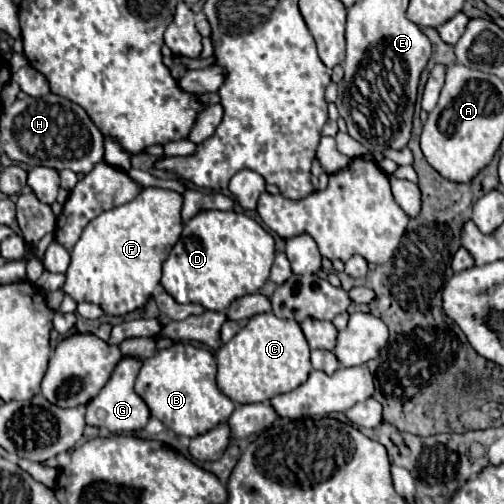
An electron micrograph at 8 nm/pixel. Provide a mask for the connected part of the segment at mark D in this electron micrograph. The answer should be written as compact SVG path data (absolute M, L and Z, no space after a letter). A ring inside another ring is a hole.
M201 210L183 226L183 234L179 242L173 246L171 254L163 262L161 286L181 304L197 302L205 310L225 312L231 306L231 302L235 302L245 294L255 294L267 282L273 258L275 258L273 236L261 224L257 224L251 216L239 214L233 210L227 210L227 212Z

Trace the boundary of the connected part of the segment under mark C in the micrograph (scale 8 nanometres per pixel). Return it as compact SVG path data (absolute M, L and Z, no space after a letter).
M271 312L249 318L247 326L241 328L233 340L223 344L217 358L217 386L225 396L237 404L265 402L277 394L285 394L301 386L309 372L309 344L301 326L295 320L277 318Z

